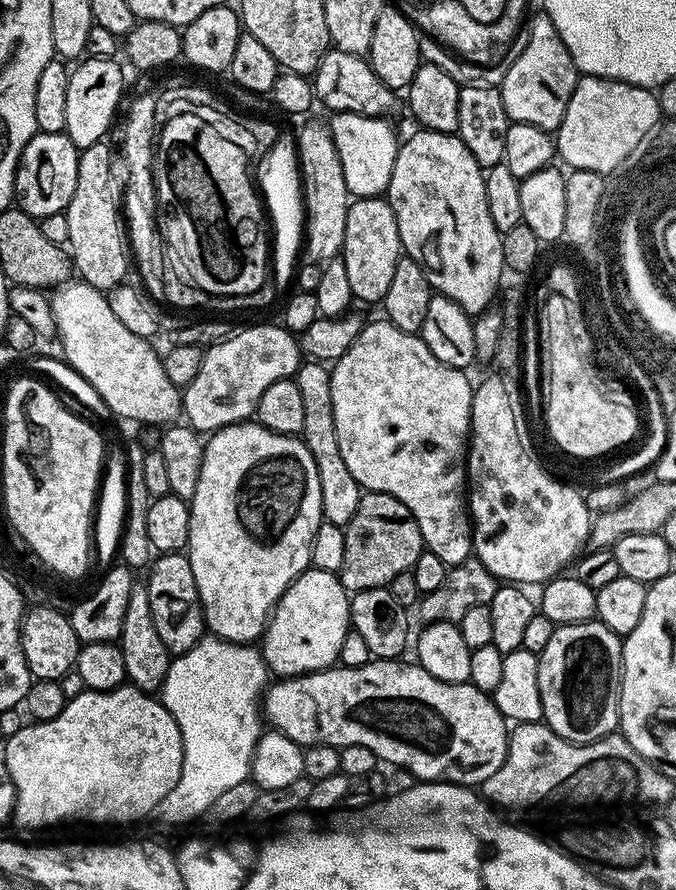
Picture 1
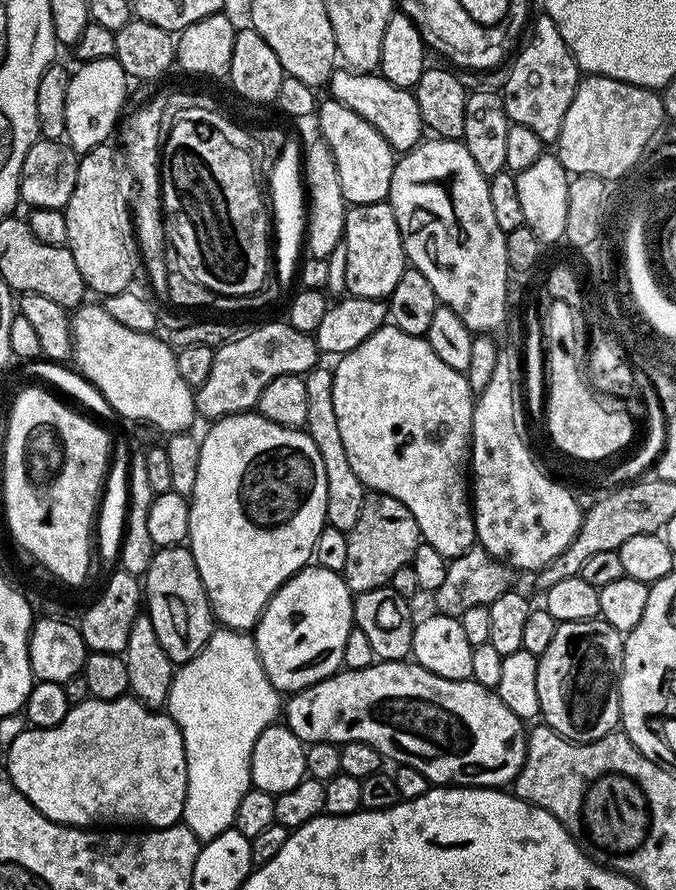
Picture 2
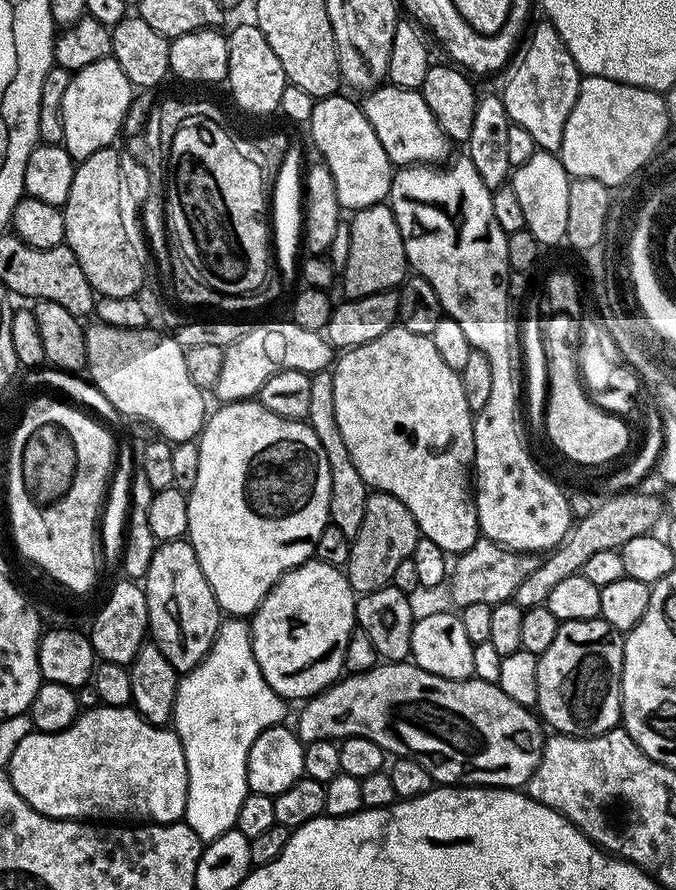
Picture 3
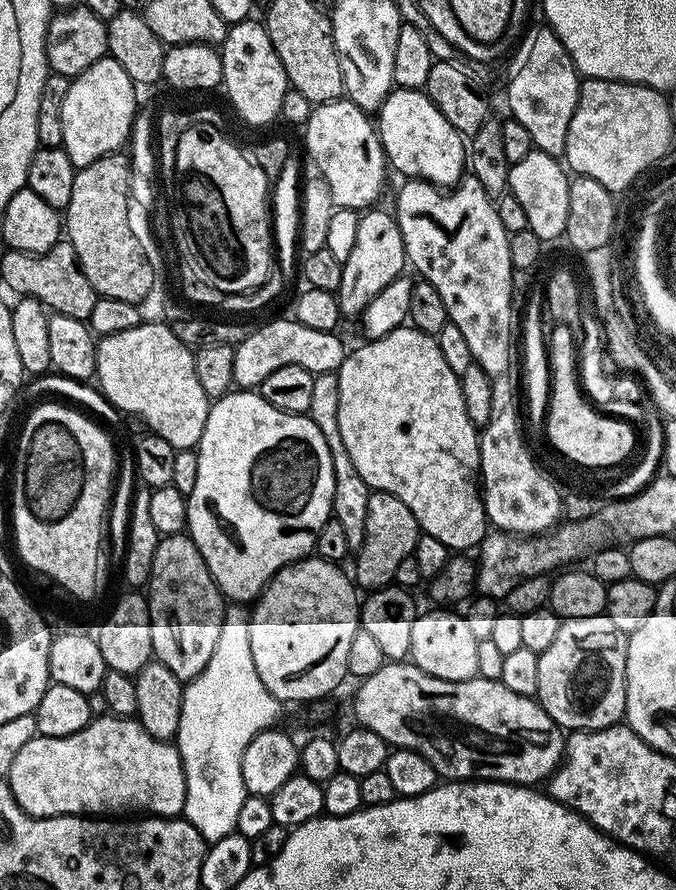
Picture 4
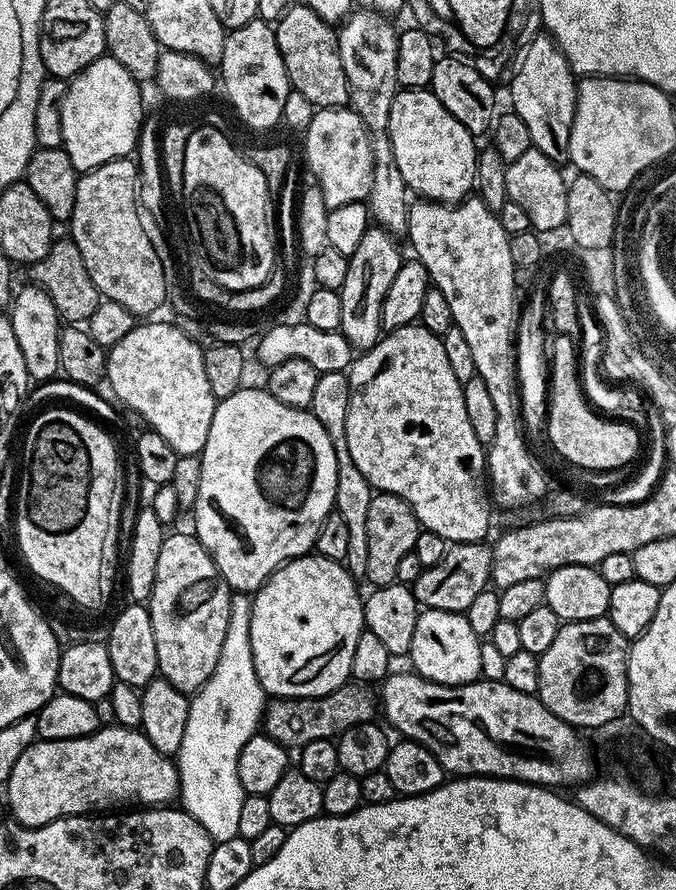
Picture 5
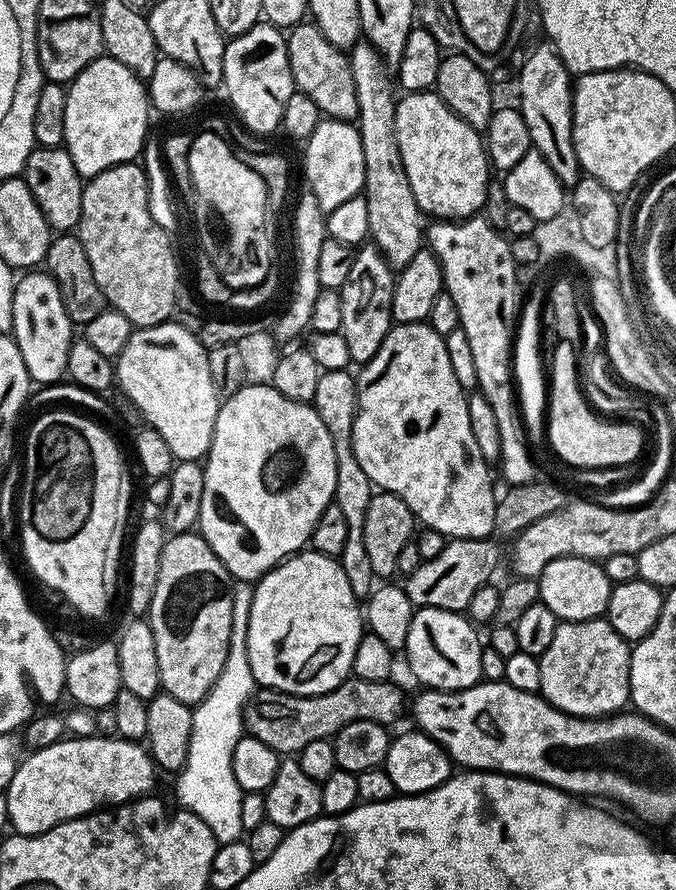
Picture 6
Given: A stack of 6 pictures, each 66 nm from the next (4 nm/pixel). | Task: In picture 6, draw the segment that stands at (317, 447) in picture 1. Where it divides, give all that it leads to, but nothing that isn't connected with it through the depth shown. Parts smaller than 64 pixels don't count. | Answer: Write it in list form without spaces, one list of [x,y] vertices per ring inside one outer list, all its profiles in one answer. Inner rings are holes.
[[[348,368],[342,370],[321,371],[318,386],[314,389],[314,398],[310,402],[316,409],[318,418],[322,418],[322,426],[330,434],[334,442],[334,458],[336,459],[336,494],[334,503],[344,511],[349,530],[346,538],[346,547],[339,556],[342,570],[346,570],[346,582],[350,582],[350,590],[358,598],[371,596],[374,587],[374,577],[370,570],[370,557],[366,554],[366,542],[362,539],[362,526],[366,522],[366,506],[370,506],[370,498],[374,485],[370,478],[366,478],[366,470],[358,466],[358,458],[354,458],[354,418],[359,408],[358,390],[356,389],[356,376]]]

